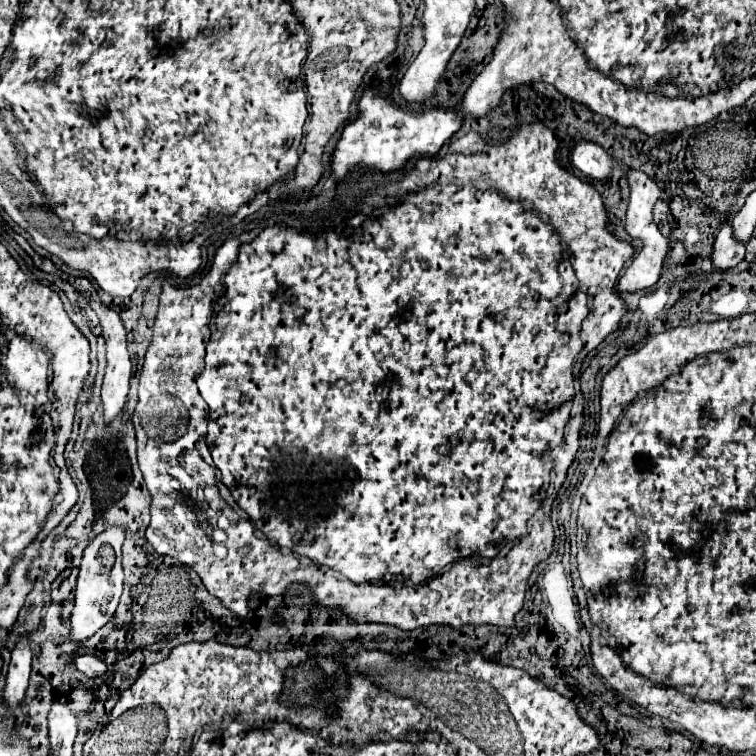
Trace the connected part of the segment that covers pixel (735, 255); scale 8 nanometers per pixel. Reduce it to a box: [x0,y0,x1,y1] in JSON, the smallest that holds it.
[710,223,744,271]

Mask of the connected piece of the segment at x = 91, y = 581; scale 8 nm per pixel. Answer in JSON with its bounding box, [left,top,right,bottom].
[70,525,126,643]

